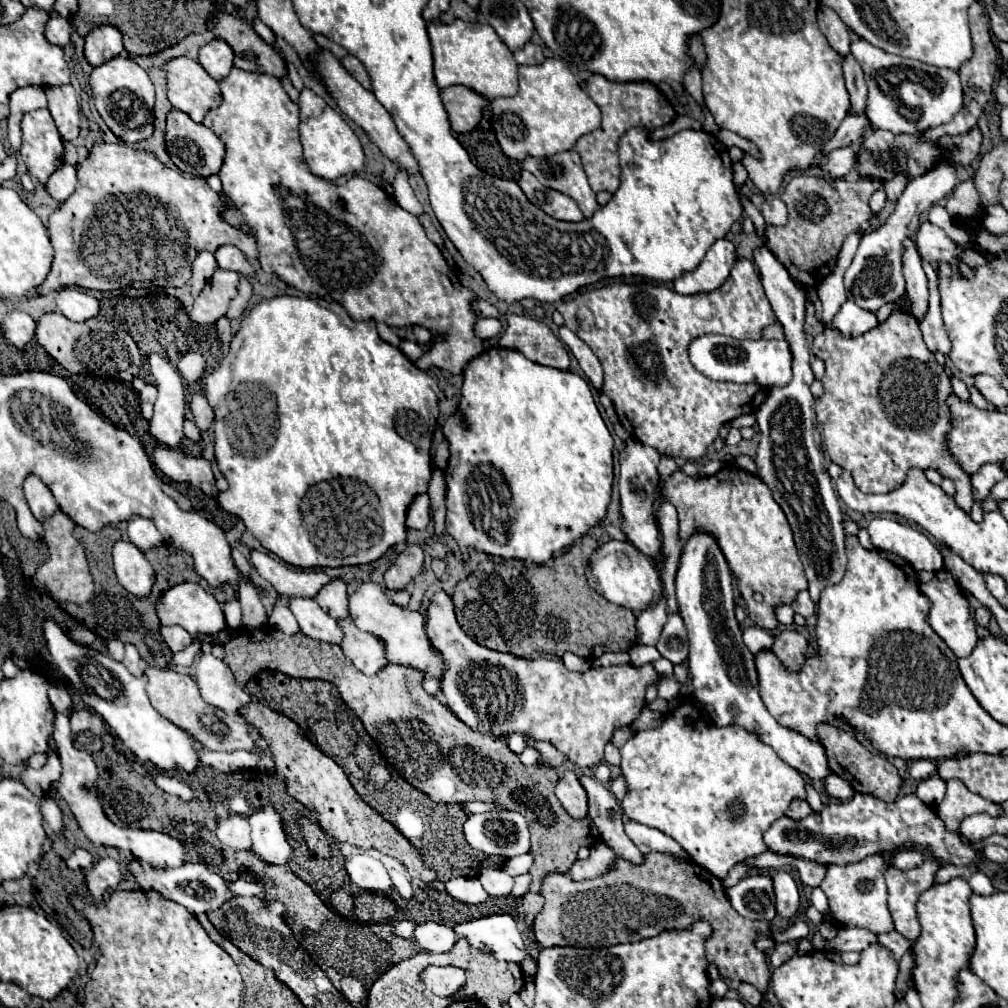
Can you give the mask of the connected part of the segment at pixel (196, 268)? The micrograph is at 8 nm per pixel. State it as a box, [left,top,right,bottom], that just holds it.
[190,251,218,297]

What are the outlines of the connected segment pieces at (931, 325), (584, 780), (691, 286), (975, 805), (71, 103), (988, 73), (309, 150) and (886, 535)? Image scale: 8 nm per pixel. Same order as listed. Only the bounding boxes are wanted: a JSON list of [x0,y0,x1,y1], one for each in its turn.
[[920,259,950,353],[580,777,644,865],[674,239,736,295],[938,779,1002,831],[44,85,80,137],[924,3,998,139],[298,89,364,181],[866,517,942,571]]

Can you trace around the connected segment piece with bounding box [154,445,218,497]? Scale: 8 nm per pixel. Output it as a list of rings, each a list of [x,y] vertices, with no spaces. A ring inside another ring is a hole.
[[[158,445],[154,449],[154,463],[156,467],[168,475],[174,481],[186,481],[198,489],[202,489],[206,495],[216,497],[218,489],[214,485],[212,465],[204,457],[184,457],[182,453]]]

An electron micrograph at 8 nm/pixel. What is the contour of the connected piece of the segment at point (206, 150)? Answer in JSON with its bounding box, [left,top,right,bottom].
[166,109,224,177]

